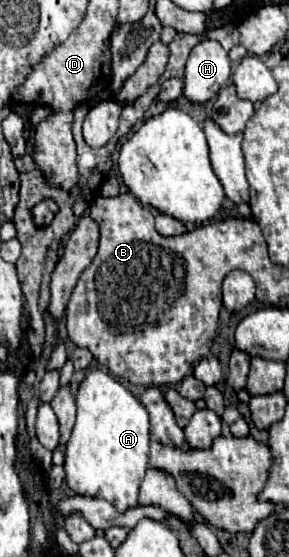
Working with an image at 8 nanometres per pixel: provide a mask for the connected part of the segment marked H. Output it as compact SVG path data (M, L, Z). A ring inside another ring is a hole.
M203 40L189 58L183 76L183 96L191 102L205 104L231 76L231 60L217 40Z

